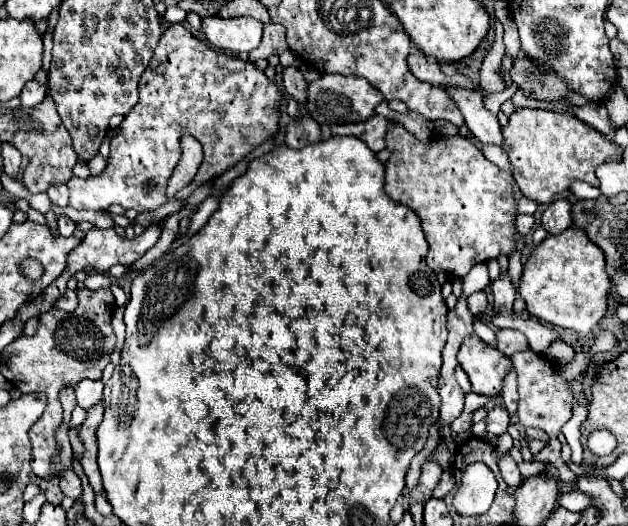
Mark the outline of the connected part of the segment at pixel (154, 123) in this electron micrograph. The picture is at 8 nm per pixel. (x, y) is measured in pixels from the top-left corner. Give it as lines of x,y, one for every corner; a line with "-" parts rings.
171,24
163,34
153,50
153,58
145,68
139,80
139,102
135,108
125,116
121,122
119,134
111,138
111,154
107,158
107,166
99,176
89,178
71,178
69,186
69,206
77,210
107,210
111,204
119,204
125,210
133,208
137,212
151,212
157,210
167,202
167,180
171,178
177,162
181,160
181,136
189,134
203,146
203,162
193,178
183,190
175,196
187,198
197,186
213,176
221,176
227,168
233,168
243,156
255,150
263,140
277,134
279,128
279,92
273,80
269,80
255,64
245,62
235,56
225,56
219,50
213,50
201,44
189,30
181,24

